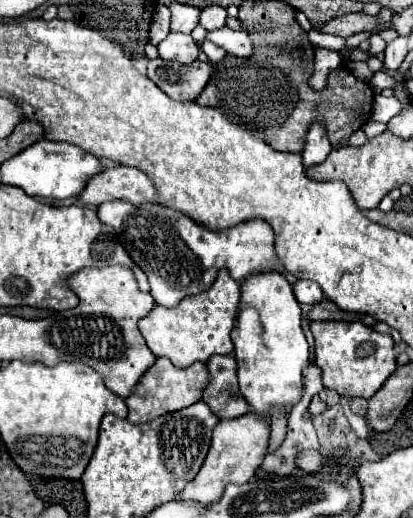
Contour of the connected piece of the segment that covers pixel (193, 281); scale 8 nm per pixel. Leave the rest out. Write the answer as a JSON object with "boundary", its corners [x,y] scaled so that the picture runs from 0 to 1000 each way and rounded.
{"boundary":[[[310,388],[242,396],[237,419],[247,431],[276,438],[305,488],[354,527],[363,569],[378,589],[392,593],[426,593],[446,573],[504,562],[538,515],[581,546],[605,531],[673,523],[663,446],[634,423],[610,423],[552,446],[518,450],[402,396],[310,396]]]}

